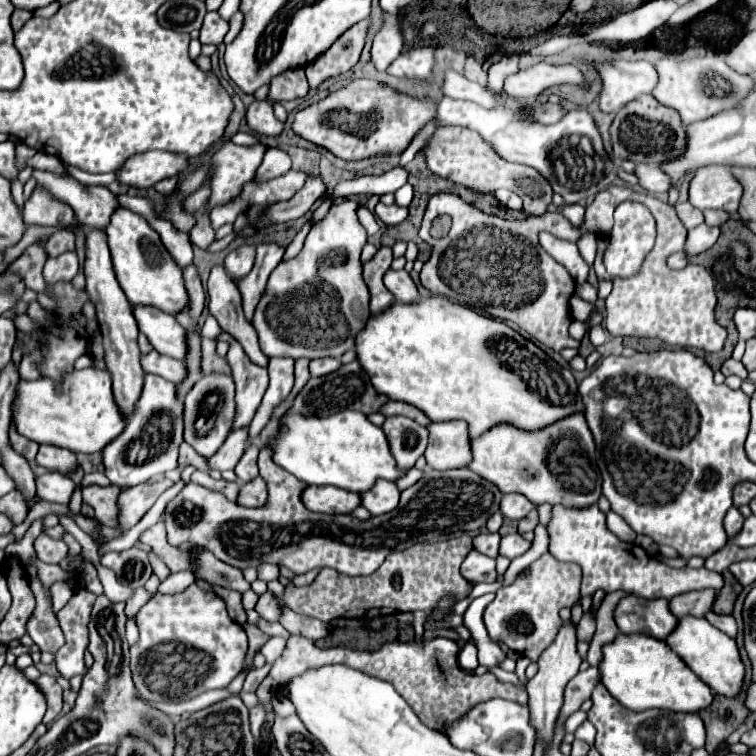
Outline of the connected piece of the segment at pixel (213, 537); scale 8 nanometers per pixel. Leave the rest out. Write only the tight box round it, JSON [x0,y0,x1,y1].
[166,448,502,576]

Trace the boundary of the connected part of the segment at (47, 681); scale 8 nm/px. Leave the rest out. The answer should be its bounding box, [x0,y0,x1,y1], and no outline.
[36,674,62,724]

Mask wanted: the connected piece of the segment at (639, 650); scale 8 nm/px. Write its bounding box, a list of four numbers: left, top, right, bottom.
[598,634,714,712]

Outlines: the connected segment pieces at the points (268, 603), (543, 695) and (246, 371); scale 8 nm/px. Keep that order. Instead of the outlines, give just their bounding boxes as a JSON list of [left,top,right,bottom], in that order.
[[254,592,280,622],[526,620,582,748],[216,332,268,430]]

